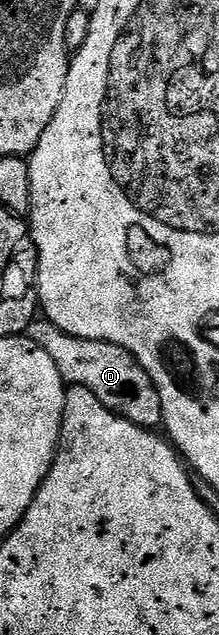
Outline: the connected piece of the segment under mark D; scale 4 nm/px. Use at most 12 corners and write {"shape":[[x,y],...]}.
{"shape":[[46,319],[23,335],[126,421],[162,424],[159,394],[123,348]]}

